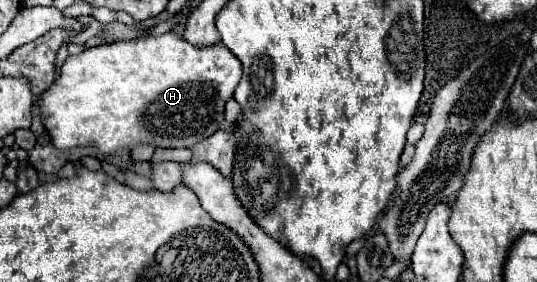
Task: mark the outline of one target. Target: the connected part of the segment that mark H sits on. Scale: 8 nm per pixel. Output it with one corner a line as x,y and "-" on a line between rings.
168,31
164,35
150,35
150,37
140,37
140,39
130,39
130,41
116,41
110,45
98,45
98,47
90,47
84,49
78,55
70,55
64,65
62,65
62,73
56,79
56,83
52,83
52,87
48,91
44,91
40,95
38,101
38,109
40,115
44,117
44,125
52,137
52,143
60,149
72,149
72,147
84,147
84,145
92,145
96,149
100,149
102,153
118,153
122,149
132,149
134,145
146,145
152,143
154,147
194,147
198,141
204,141
206,137
210,137
212,133
218,131
220,125
224,125
224,105
228,99
234,97
234,89
242,79
242,65
240,61
220,43
220,45
210,45
210,49
198,49
194,45
190,45
182,35

